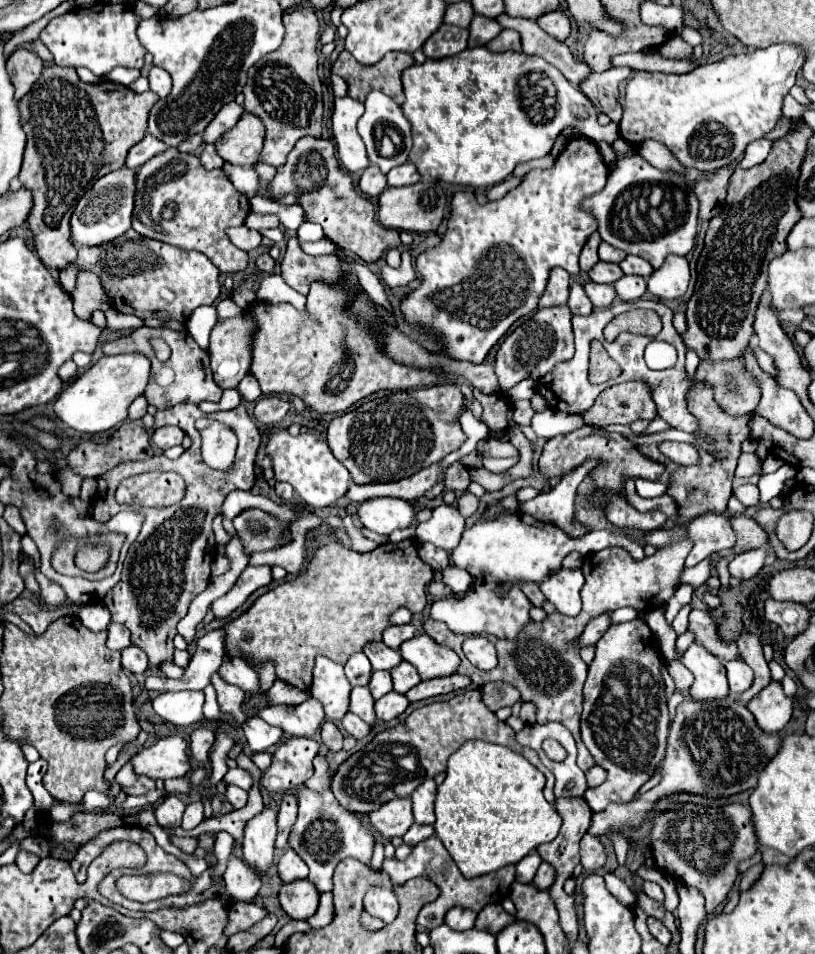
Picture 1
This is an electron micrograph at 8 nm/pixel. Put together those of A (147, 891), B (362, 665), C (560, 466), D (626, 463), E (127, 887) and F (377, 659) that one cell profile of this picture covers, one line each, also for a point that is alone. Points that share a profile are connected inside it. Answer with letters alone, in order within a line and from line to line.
A E
B
C D
F

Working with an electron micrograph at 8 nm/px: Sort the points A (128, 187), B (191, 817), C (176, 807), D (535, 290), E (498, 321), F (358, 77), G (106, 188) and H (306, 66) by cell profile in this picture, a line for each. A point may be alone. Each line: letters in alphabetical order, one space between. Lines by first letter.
A G
B
C
D E
F
H

